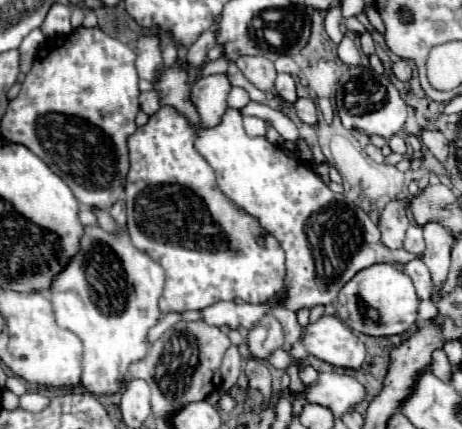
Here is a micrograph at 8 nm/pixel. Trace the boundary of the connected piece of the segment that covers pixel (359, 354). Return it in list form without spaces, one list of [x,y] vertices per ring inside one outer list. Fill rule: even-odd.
[[[321,316],[303,328],[303,346],[307,354],[325,360],[337,368],[361,370],[365,360],[363,342],[337,316]]]

